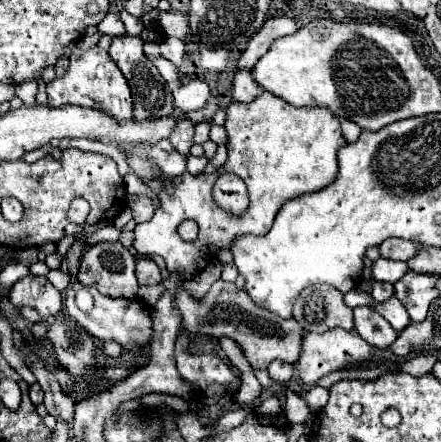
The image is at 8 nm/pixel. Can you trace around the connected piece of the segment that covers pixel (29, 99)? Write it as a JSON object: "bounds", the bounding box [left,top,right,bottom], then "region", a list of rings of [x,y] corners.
{"bounds":[16,80,38,106],"region":[[[30,80],[30,82],[22,82],[16,86],[16,96],[22,100],[24,106],[34,106],[36,104],[36,90],[38,90],[38,84],[36,80]]]}

